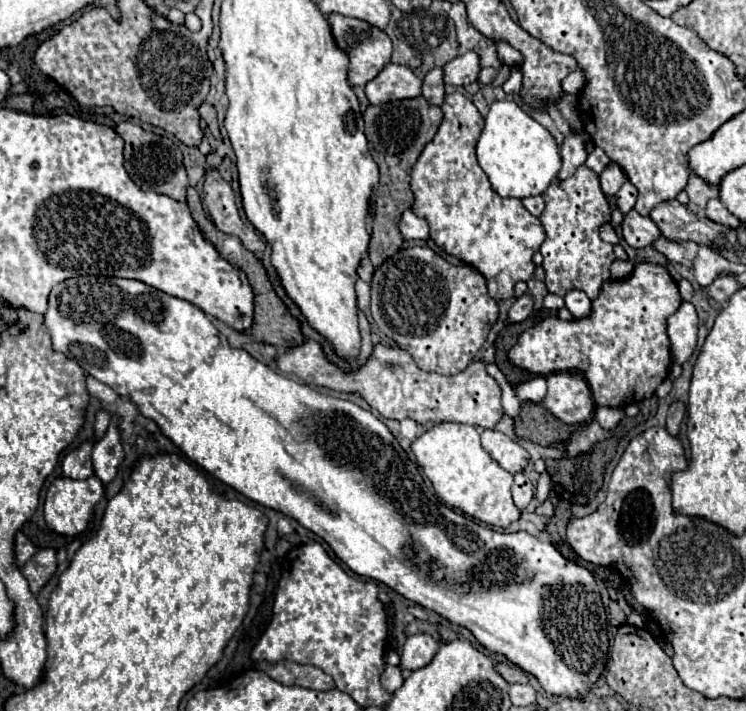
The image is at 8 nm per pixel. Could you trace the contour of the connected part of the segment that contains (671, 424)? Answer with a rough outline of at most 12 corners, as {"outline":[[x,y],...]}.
{"outline":[[682,401],[668,407],[666,429],[678,435],[686,407]]}

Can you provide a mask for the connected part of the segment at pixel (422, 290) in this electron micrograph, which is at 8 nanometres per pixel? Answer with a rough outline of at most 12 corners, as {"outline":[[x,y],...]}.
{"outline":[[430,247],[372,277],[380,333],[424,371],[470,365],[498,317],[484,277]]}

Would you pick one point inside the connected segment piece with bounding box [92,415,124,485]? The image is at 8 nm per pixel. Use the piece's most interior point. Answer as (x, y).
(107, 455)

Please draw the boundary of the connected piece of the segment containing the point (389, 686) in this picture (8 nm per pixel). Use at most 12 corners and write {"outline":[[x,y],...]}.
{"outline":[[386,665],[380,683],[394,693],[404,683],[400,667]]}

